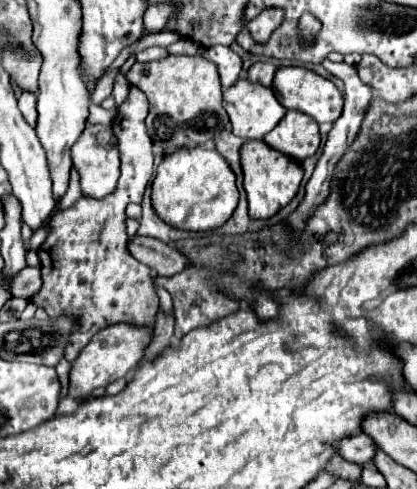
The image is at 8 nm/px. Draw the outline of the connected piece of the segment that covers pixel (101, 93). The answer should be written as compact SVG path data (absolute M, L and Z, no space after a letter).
M119 68L112 70L110 73L103 76L91 94L91 103L100 105L106 98L111 96L113 91L113 82L119 72Z

